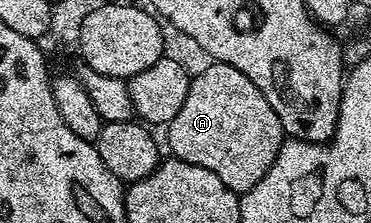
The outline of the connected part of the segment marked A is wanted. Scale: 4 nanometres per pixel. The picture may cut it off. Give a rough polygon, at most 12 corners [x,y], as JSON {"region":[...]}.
{"region":[[246,73],[191,76],[169,152],[258,185],[286,138]]}

